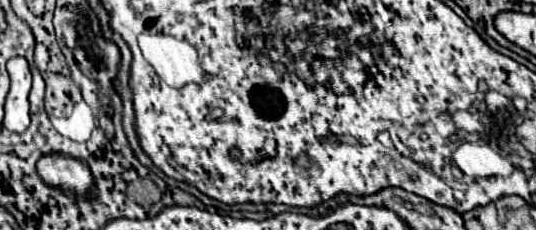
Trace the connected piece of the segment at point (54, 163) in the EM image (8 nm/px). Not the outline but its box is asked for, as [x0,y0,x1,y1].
[36,153,96,199]

